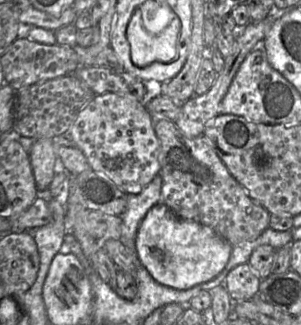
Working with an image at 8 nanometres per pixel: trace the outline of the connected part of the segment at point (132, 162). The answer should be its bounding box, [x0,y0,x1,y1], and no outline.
[69,92,161,194]

